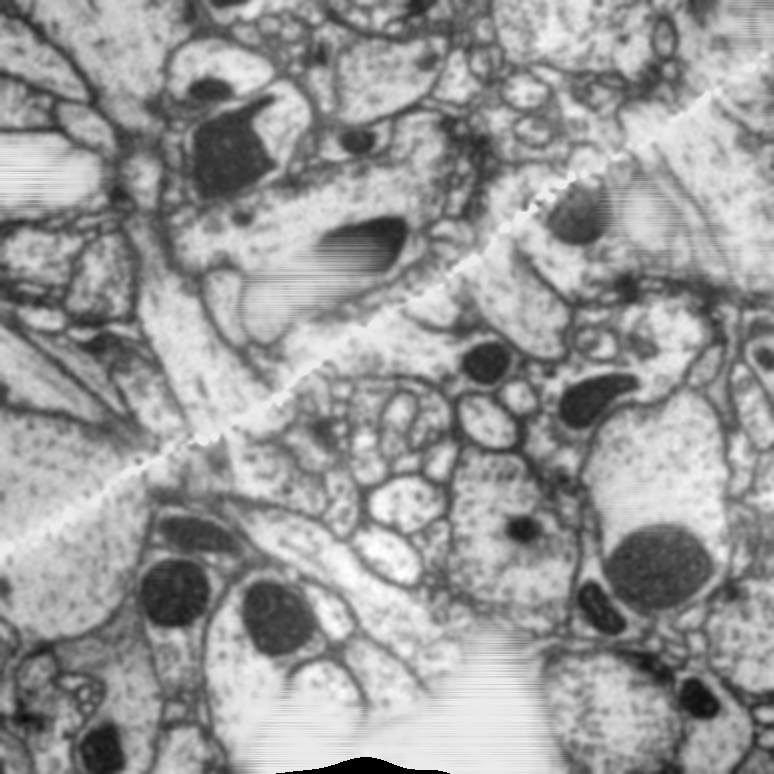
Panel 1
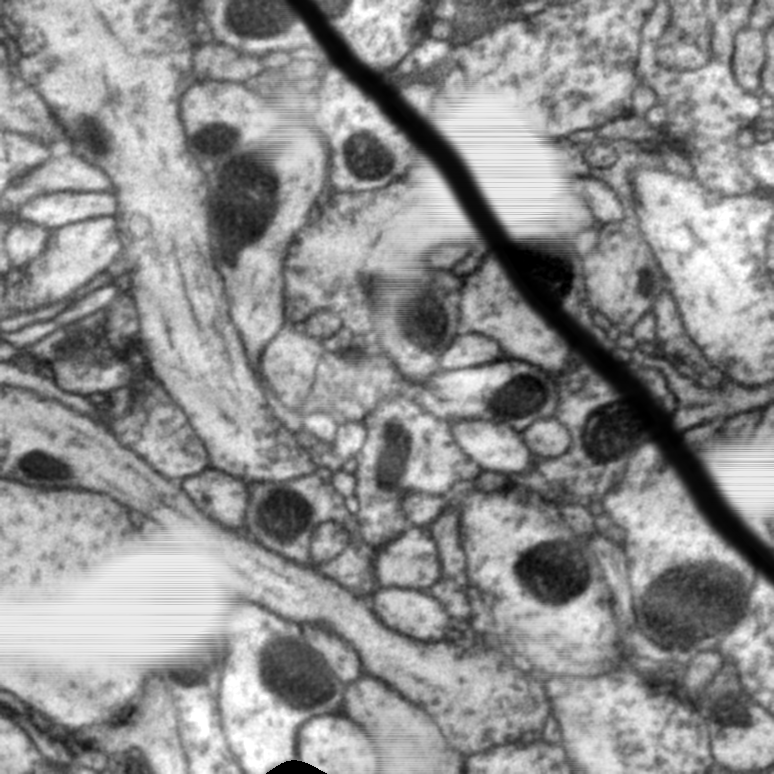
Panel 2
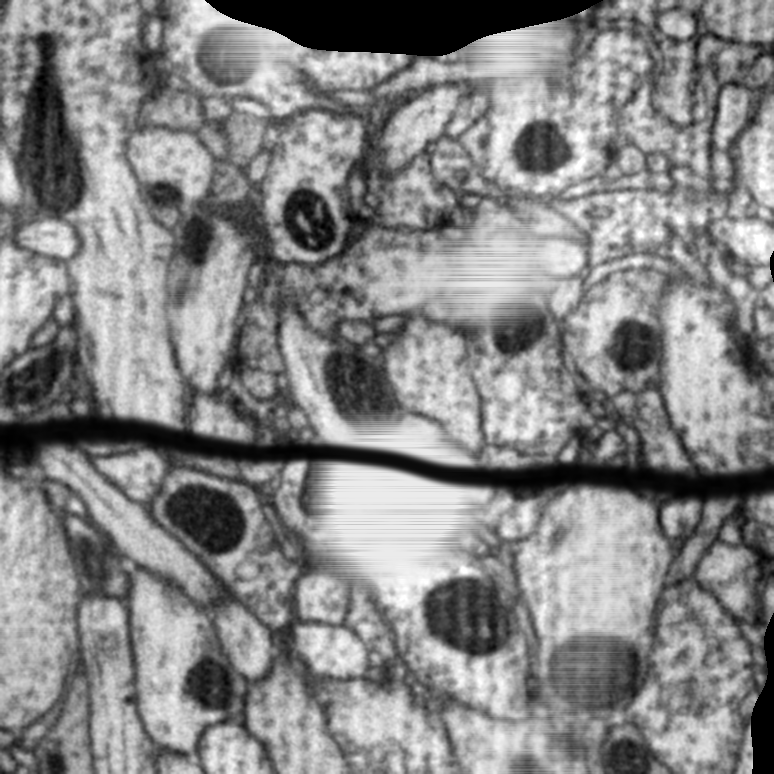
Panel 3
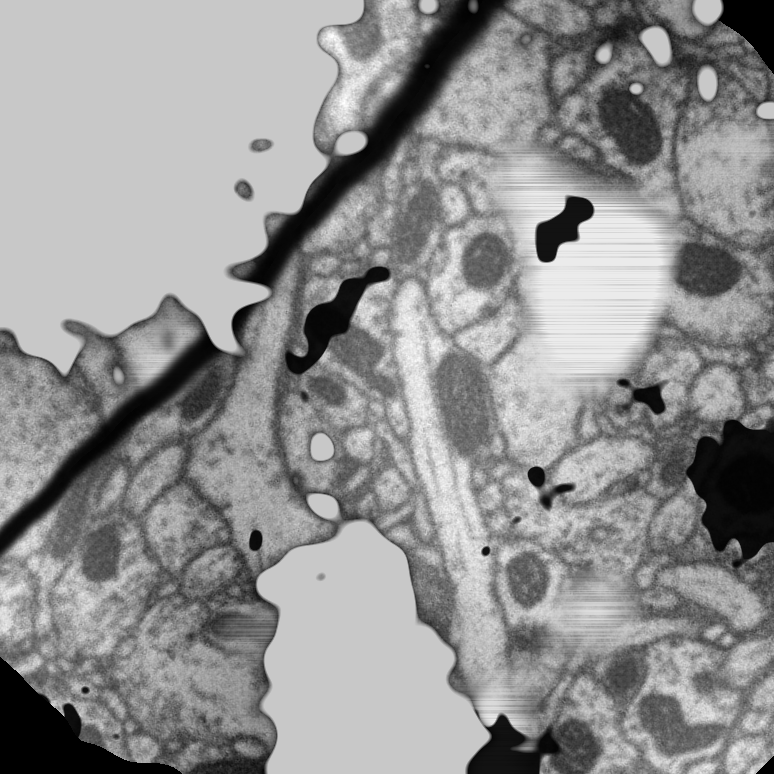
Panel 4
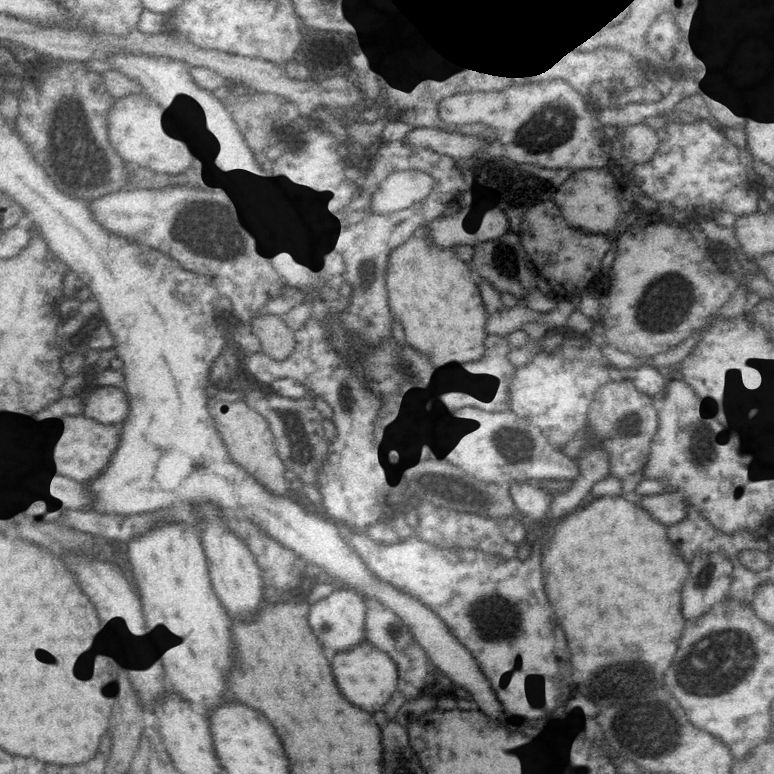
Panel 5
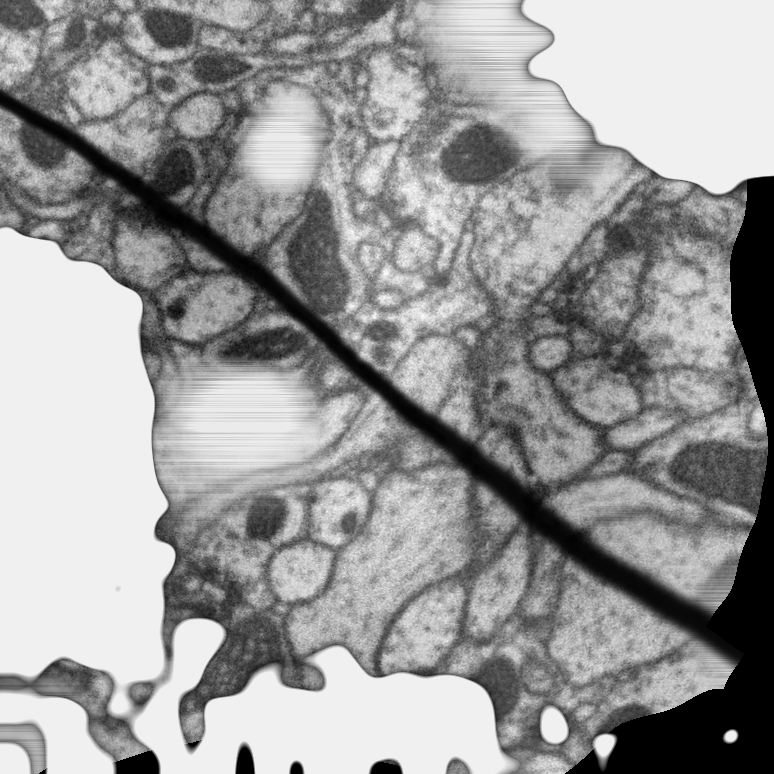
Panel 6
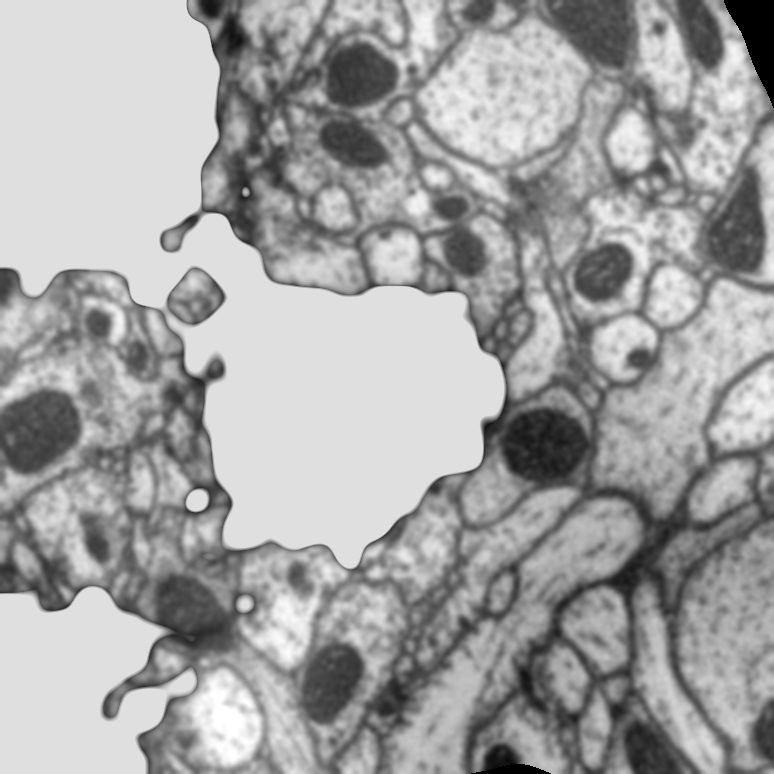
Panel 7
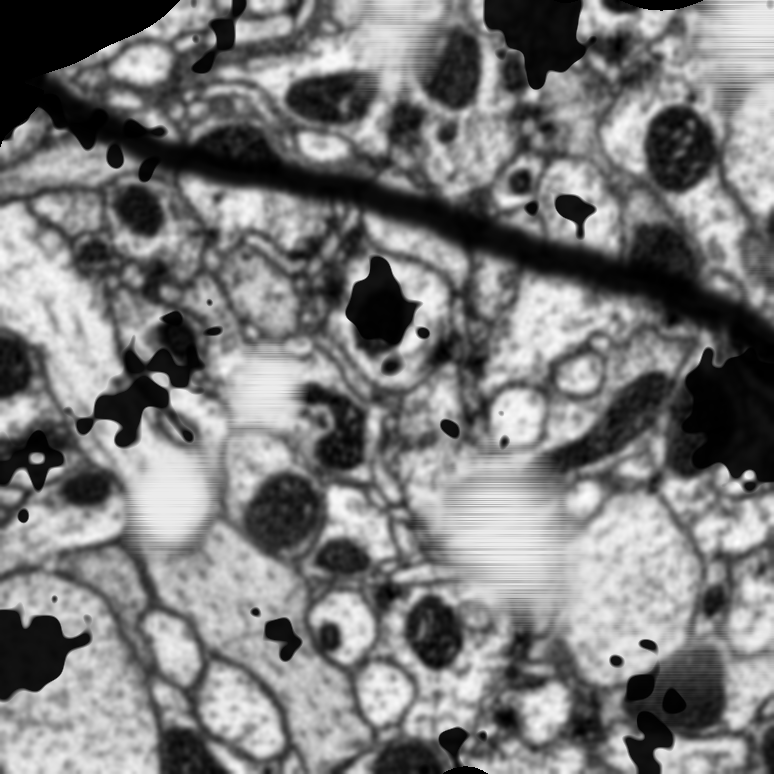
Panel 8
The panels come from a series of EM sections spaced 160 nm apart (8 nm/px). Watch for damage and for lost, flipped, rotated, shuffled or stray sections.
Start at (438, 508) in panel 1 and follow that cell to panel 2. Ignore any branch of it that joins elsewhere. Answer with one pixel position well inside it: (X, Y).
(412, 560)

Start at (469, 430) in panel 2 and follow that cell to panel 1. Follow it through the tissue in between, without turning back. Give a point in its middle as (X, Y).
(482, 417)

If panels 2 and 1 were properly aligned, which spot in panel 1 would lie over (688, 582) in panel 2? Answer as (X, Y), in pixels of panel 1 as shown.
(653, 561)

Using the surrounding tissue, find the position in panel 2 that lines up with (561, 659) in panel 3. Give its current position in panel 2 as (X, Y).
(650, 607)

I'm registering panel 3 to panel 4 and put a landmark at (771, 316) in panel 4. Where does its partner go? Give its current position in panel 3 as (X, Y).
(655, 268)

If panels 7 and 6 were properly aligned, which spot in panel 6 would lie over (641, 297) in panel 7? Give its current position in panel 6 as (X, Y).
(299, 552)

